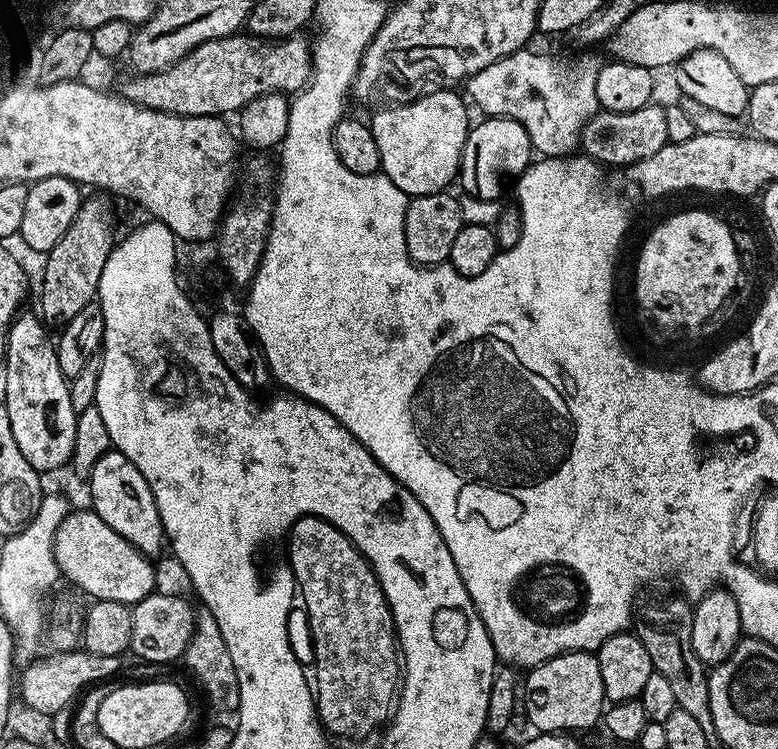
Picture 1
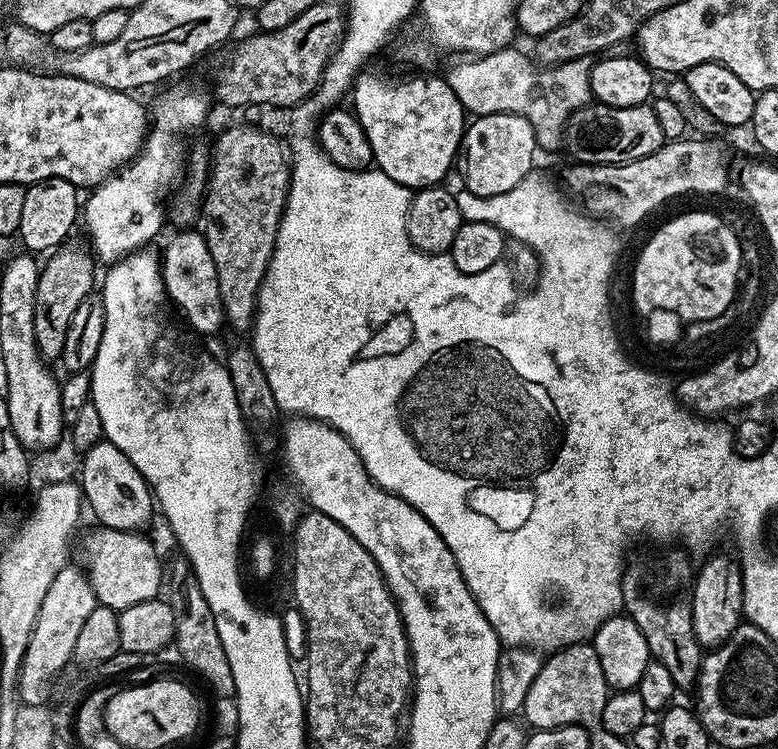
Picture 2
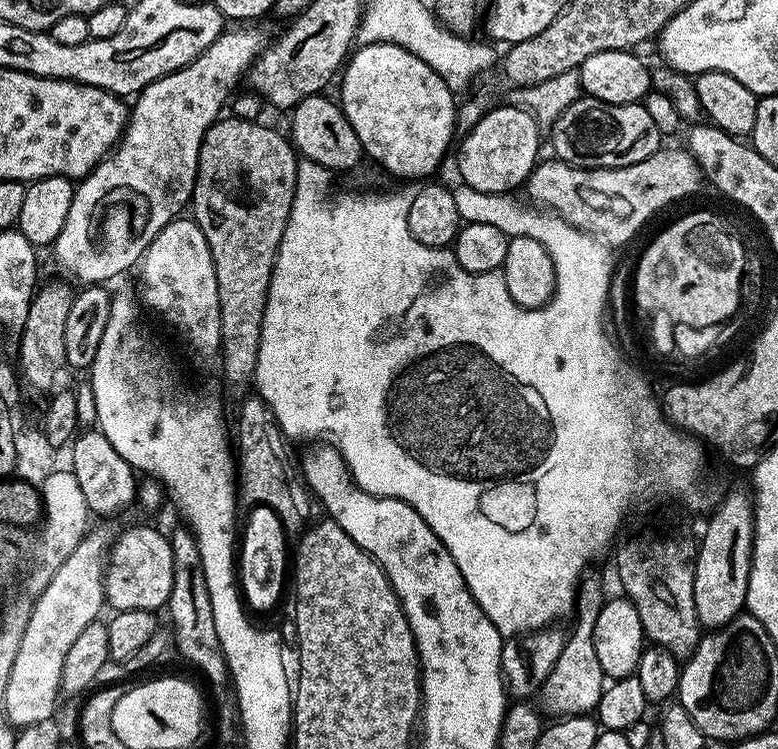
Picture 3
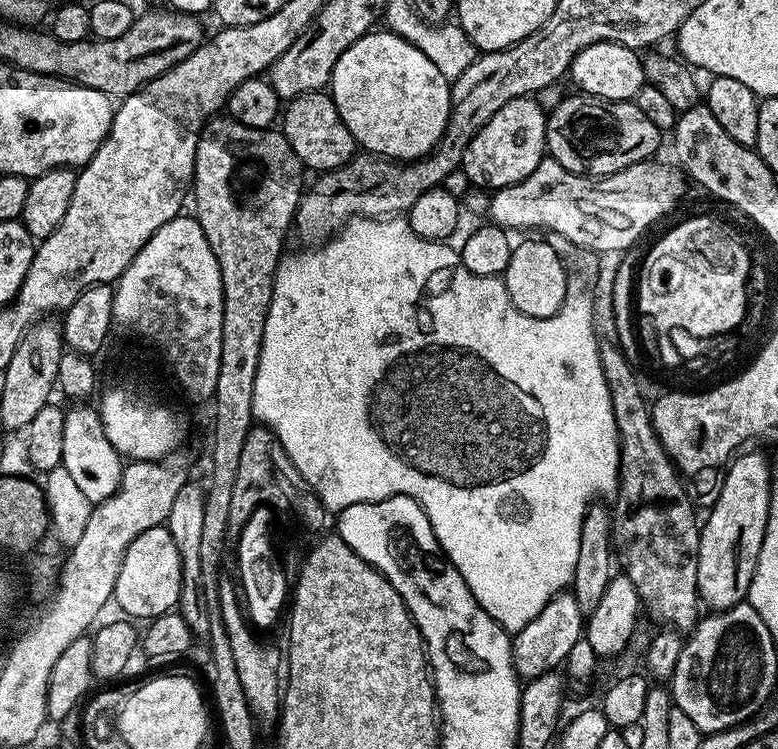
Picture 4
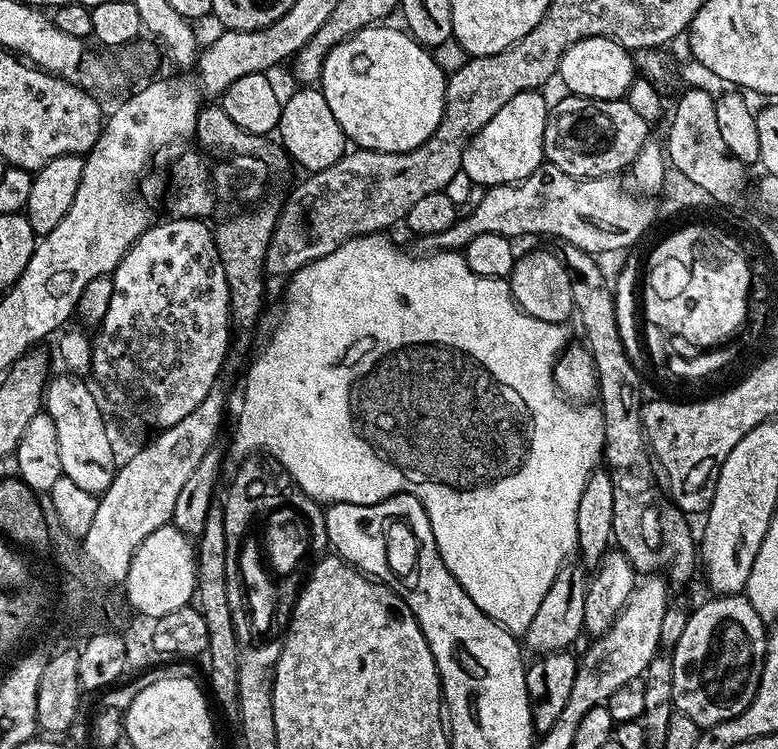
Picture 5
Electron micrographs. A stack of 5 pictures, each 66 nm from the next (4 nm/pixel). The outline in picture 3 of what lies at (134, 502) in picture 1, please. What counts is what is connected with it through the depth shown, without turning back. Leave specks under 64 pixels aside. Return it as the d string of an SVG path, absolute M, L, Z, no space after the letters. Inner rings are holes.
M81 431L71 441L70 447L73 454L71 472L78 478L78 486L82 486L82 495L88 503L89 513L112 516L134 504L138 496L137 473L126 462L126 458L122 458L122 454L118 454L118 450L110 446L110 442L100 431Z

